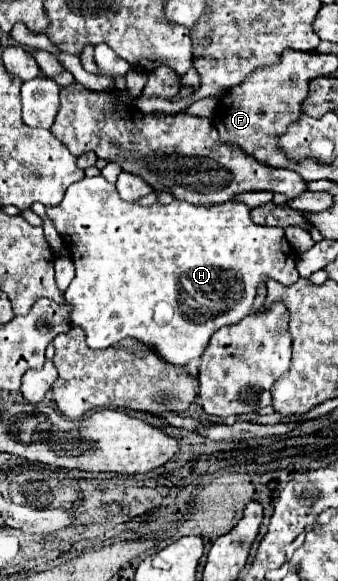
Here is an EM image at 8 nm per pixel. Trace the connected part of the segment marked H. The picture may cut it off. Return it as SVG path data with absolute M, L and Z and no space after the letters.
M102 174L96 178L82 178L80 182L72 184L66 194L64 200L58 206L46 208L48 218L54 222L56 230L60 232L60 236L64 238L68 250L70 250L70 258L76 266L76 276L70 282L70 286L66 288L66 304L70 306L70 320L76 326L82 326L84 334L86 334L86 342L90 348L108 348L114 346L116 342L120 342L122 338L136 338L142 340L144 344L152 344L156 346L156 350L162 354L162 358L174 366L184 366L190 360L198 360L204 352L204 348L208 346L208 340L212 336L212 332L216 332L222 326L228 324L236 324L242 316L246 316L254 304L254 296L256 296L256 286L260 282L264 282L266 278L274 278L280 284L294 284L300 276L296 272L296 254L292 250L292 246L288 244L284 230L282 228L272 228L272 226L258 226L250 220L250 208L246 204L238 204L234 200L224 202L224 204L216 204L216 206L208 206L208 208L196 208L194 204L188 202L180 202L174 200L172 204L152 204L152 206L140 206L134 202L124 202L118 192L116 186L110 184Z

